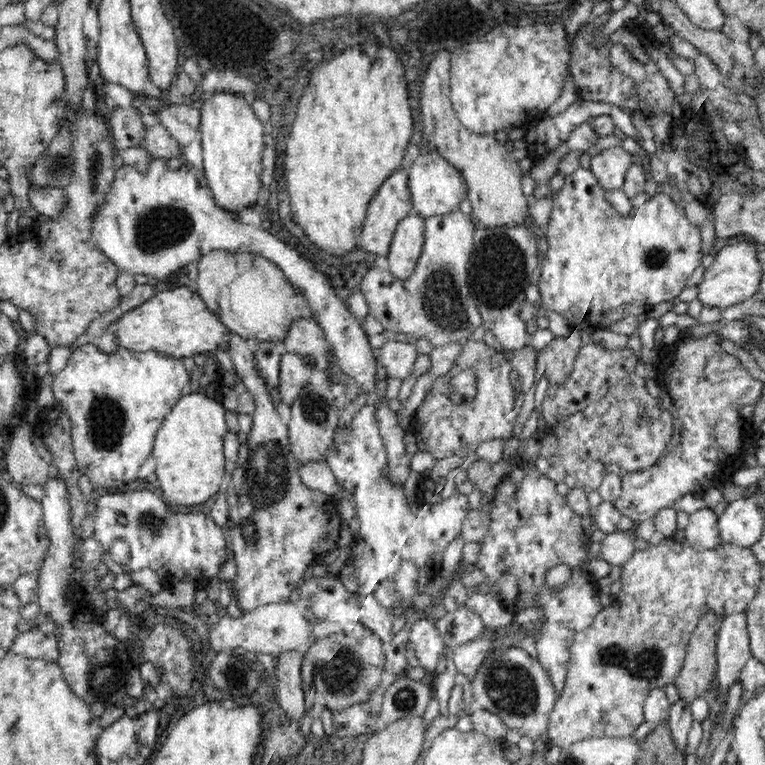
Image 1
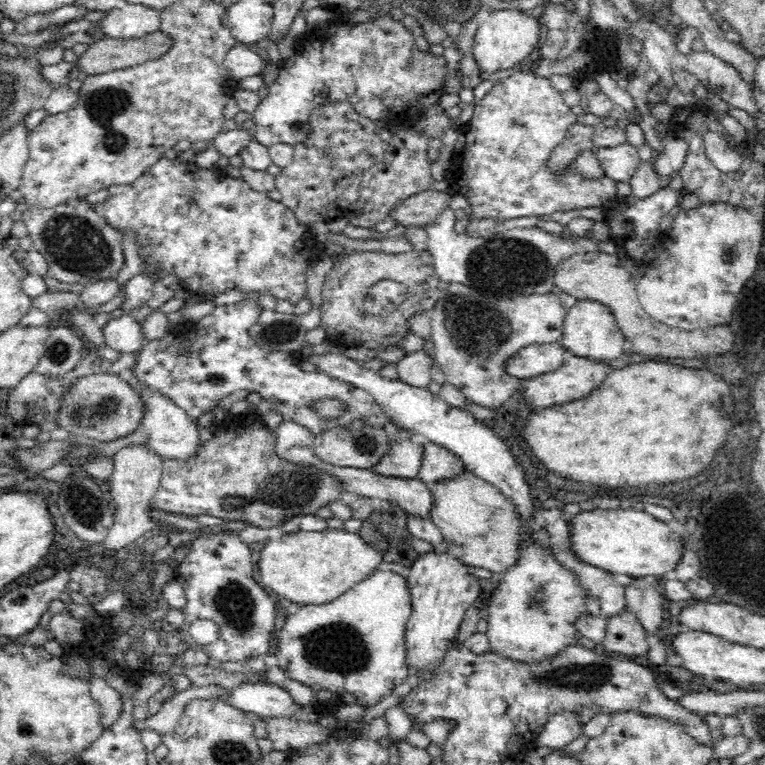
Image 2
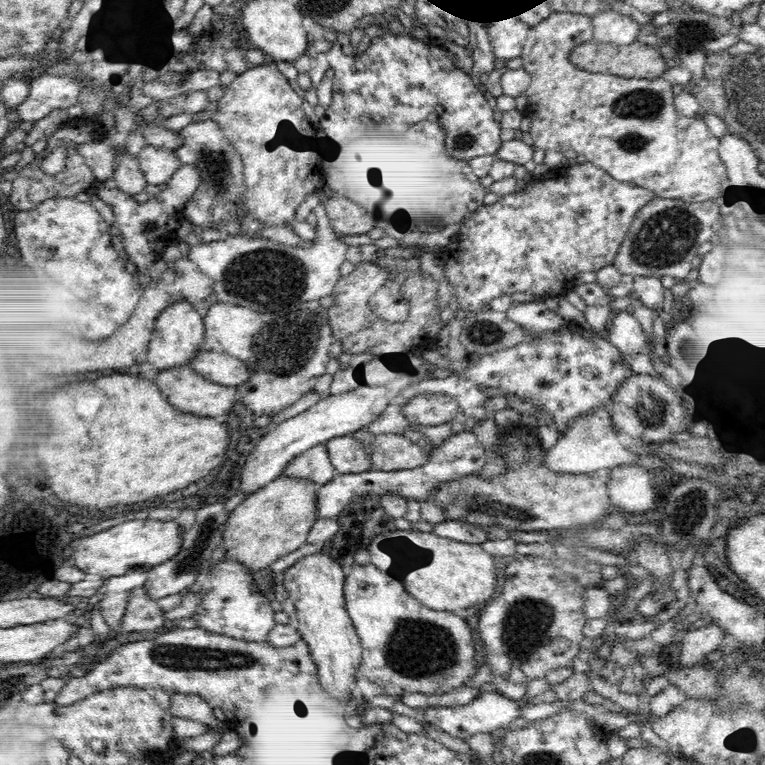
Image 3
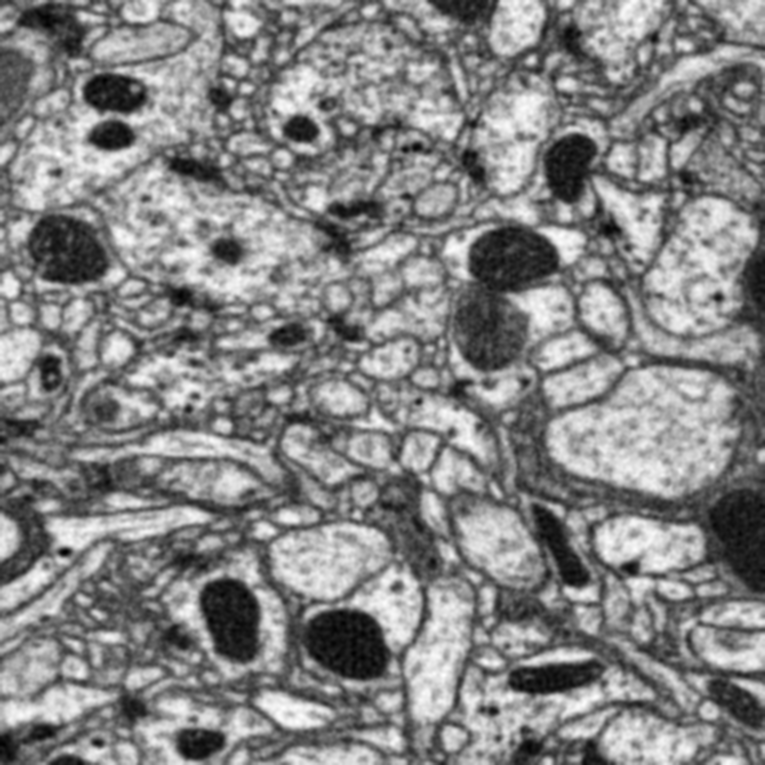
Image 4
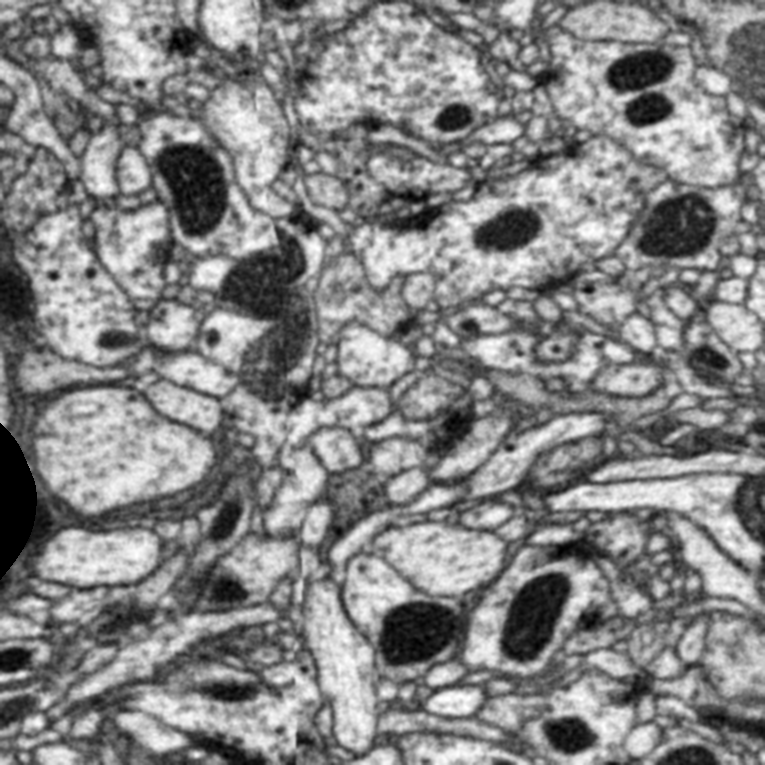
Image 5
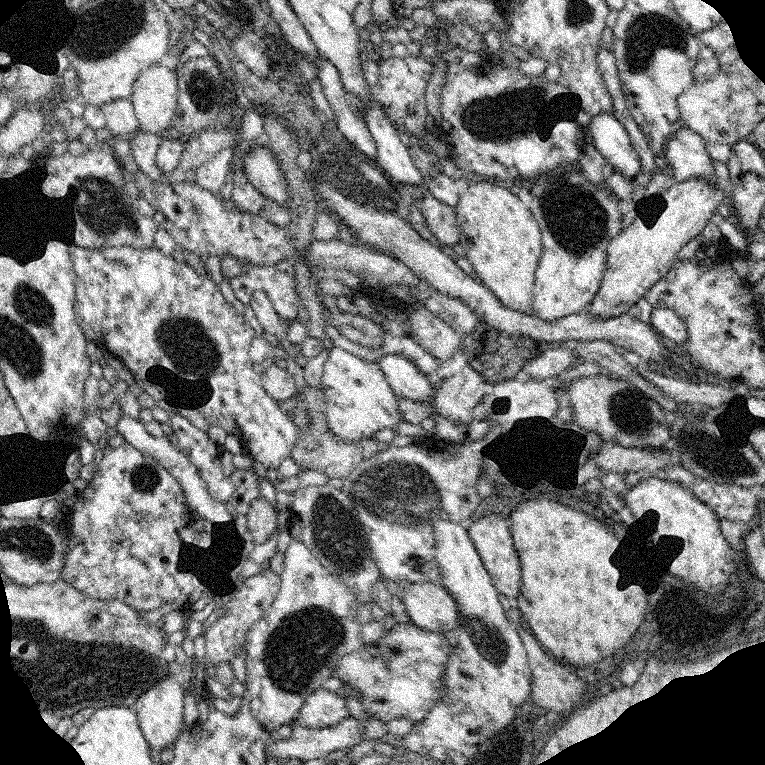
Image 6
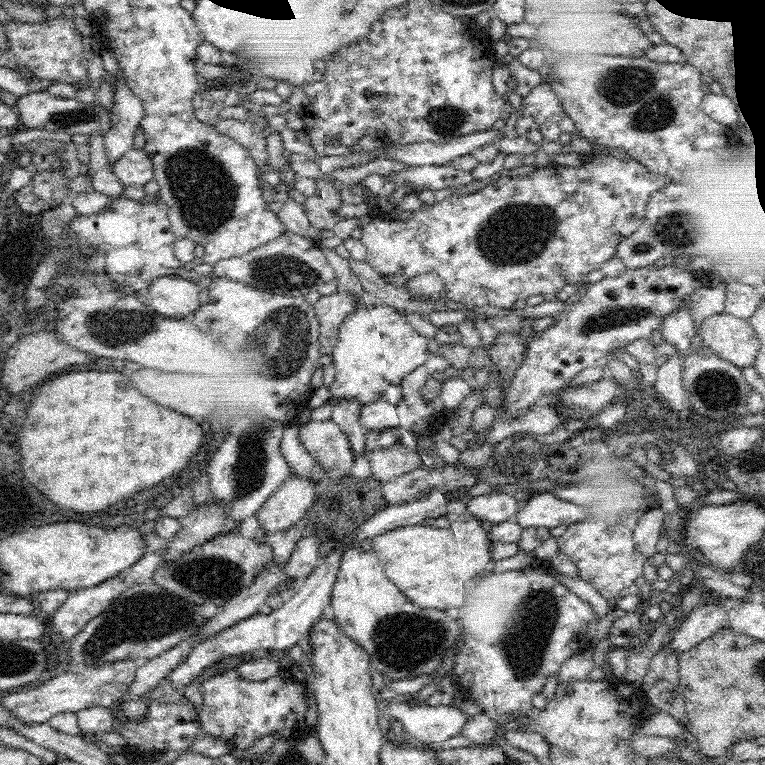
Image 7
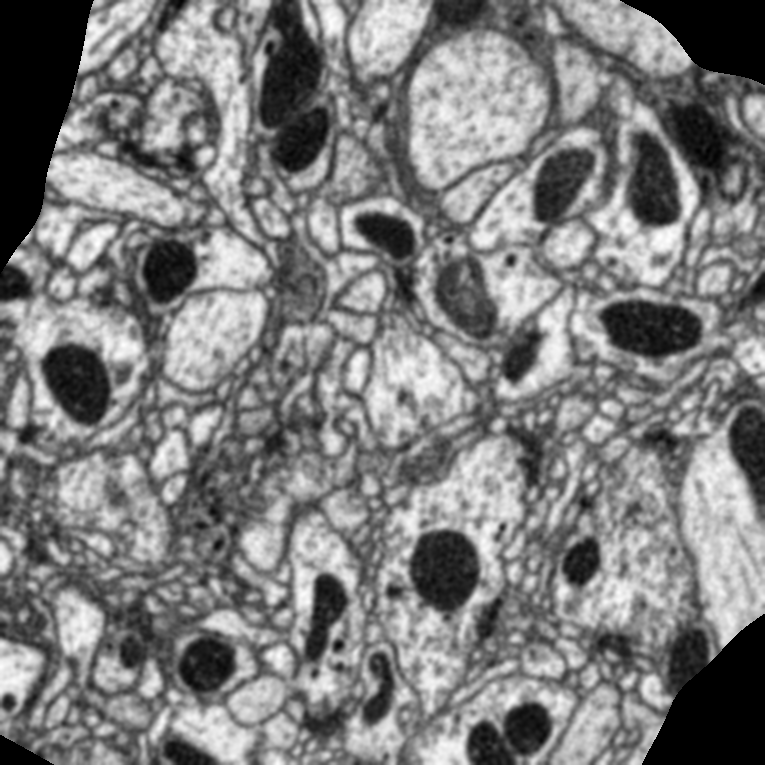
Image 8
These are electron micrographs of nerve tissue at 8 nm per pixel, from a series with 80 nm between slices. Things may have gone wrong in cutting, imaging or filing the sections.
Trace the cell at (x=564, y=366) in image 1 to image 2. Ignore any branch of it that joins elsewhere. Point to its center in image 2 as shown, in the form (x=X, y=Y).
(x=419, y=210)

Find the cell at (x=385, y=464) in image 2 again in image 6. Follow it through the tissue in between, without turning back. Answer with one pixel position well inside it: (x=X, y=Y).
(x=458, y=394)

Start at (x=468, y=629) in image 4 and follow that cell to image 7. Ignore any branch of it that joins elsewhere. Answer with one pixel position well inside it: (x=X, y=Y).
(x=349, y=729)

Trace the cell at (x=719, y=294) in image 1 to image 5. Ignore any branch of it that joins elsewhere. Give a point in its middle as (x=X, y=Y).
(x=232, y=23)

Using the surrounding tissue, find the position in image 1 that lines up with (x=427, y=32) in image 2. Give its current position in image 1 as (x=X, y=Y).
(x=740, y=348)

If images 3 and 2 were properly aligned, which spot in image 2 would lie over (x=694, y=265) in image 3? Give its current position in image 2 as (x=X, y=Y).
(x=45, y=276)

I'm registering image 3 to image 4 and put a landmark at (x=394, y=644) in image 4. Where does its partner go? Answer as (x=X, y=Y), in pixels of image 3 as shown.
(x=371, y=637)

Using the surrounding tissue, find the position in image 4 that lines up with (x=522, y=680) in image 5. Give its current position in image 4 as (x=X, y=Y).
(x=235, y=690)

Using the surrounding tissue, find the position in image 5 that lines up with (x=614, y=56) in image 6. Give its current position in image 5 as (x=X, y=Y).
(x=513, y=746)

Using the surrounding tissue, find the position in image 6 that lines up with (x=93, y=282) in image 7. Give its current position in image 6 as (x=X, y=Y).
(x=468, y=682)

